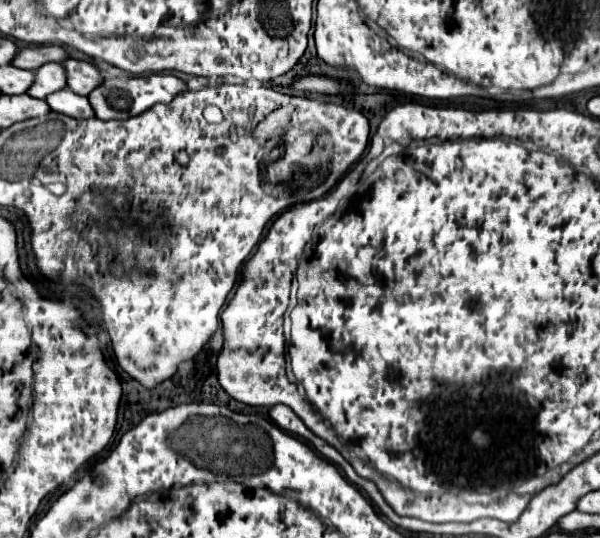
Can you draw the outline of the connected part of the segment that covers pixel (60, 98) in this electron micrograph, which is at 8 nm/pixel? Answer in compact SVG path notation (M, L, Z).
M60 89L60 91L52 93L52 95L48 95L46 103L50 105L52 111L64 113L64 115L74 117L74 119L88 119L88 117L94 115L88 99L82 97L82 95L76 95L70 89Z

